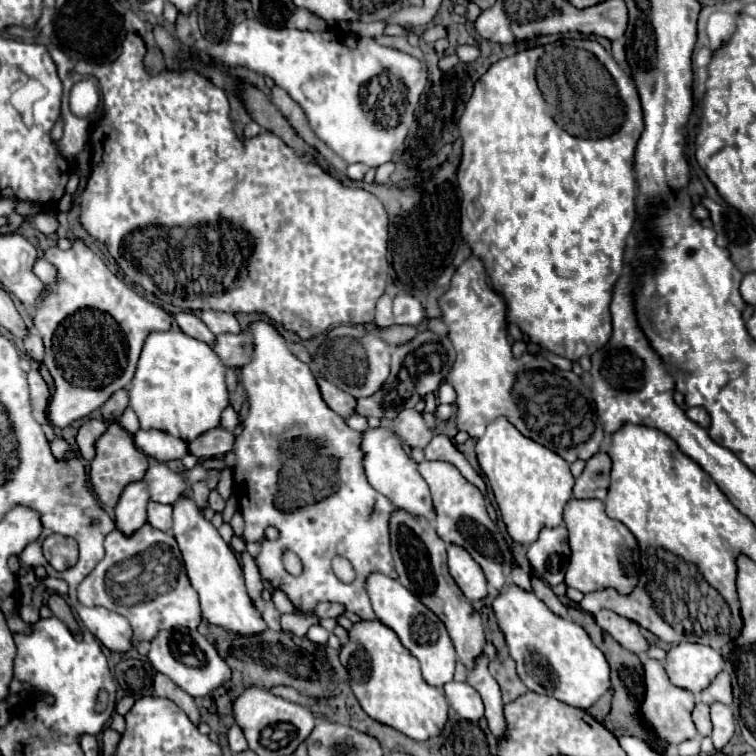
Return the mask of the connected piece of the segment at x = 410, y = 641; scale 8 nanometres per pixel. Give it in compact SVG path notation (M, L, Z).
M373 573L367 579L367 593L373 603L373 611L377 615L377 621L393 629L403 643L403 647L419 661L423 679L433 685L433 687L443 687L445 683L453 681L455 673L455 663L457 663L457 653L453 649L453 643L449 639L449 633L441 619L429 611L417 597L413 597L399 581L383 575L383 573Z

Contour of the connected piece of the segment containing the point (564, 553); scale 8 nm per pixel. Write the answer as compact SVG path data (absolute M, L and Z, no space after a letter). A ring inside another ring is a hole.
M565 525L543 529L539 539L529 545L527 559L531 563L533 573L545 581L547 585L559 585L565 579L565 571L569 565L569 543Z

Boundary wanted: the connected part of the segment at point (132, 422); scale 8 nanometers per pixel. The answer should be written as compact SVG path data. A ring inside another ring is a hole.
M127 407L127 409L125 409L125 413L121 415L119 423L121 423L121 425L123 425L131 435L139 431L139 421L137 421L137 415L133 413L133 409L131 409L131 407Z

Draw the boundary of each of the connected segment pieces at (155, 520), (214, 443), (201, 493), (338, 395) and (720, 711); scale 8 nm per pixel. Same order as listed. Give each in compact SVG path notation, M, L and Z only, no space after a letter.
M149 503L149 525L161 531L169 531L173 521L171 521L171 505L161 505L161 503Z
M217 427L217 429L203 433L201 437L189 441L187 451L191 455L195 455L197 459L211 459L211 457L219 459L233 449L233 443L235 443L235 435L225 431L223 427Z
M205 481L195 483L195 485L193 485L193 499L195 499L195 503L197 503L201 509L207 507L207 497L209 497L209 487L207 487L207 483L205 483Z
M319 379L317 383L319 383L319 389L321 389L321 395L323 395L325 403L333 411L337 411L341 417L351 417L355 413L355 407L357 407L357 399L355 397L349 397L345 391L337 389L327 379Z
M713 703L711 705L711 721L713 721L713 743L715 749L721 749L735 733L735 719L729 705Z

